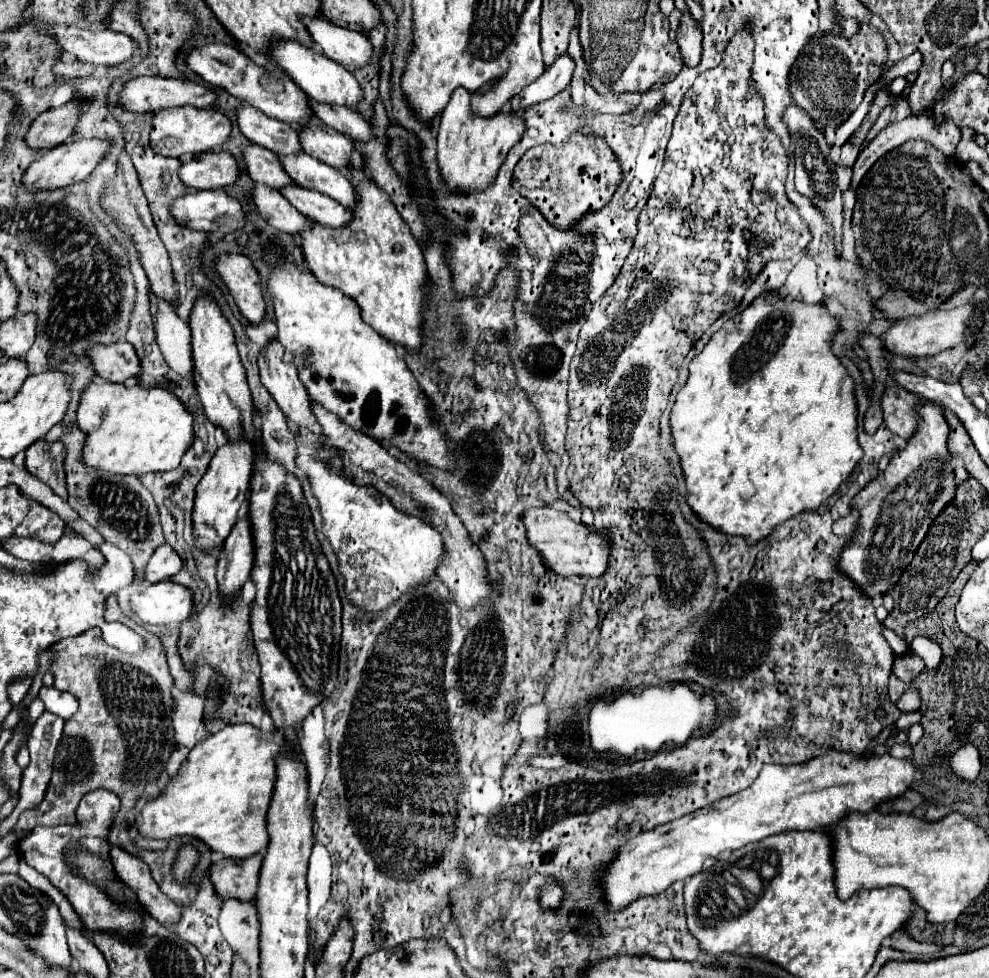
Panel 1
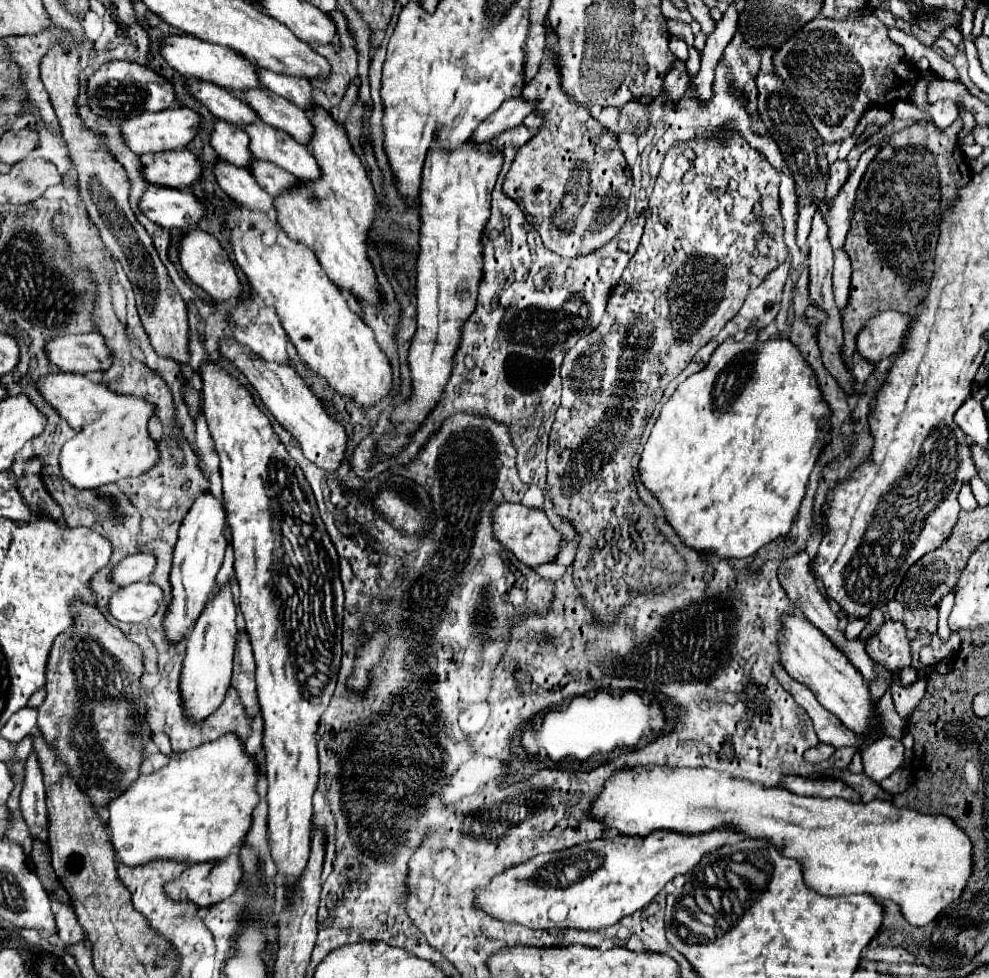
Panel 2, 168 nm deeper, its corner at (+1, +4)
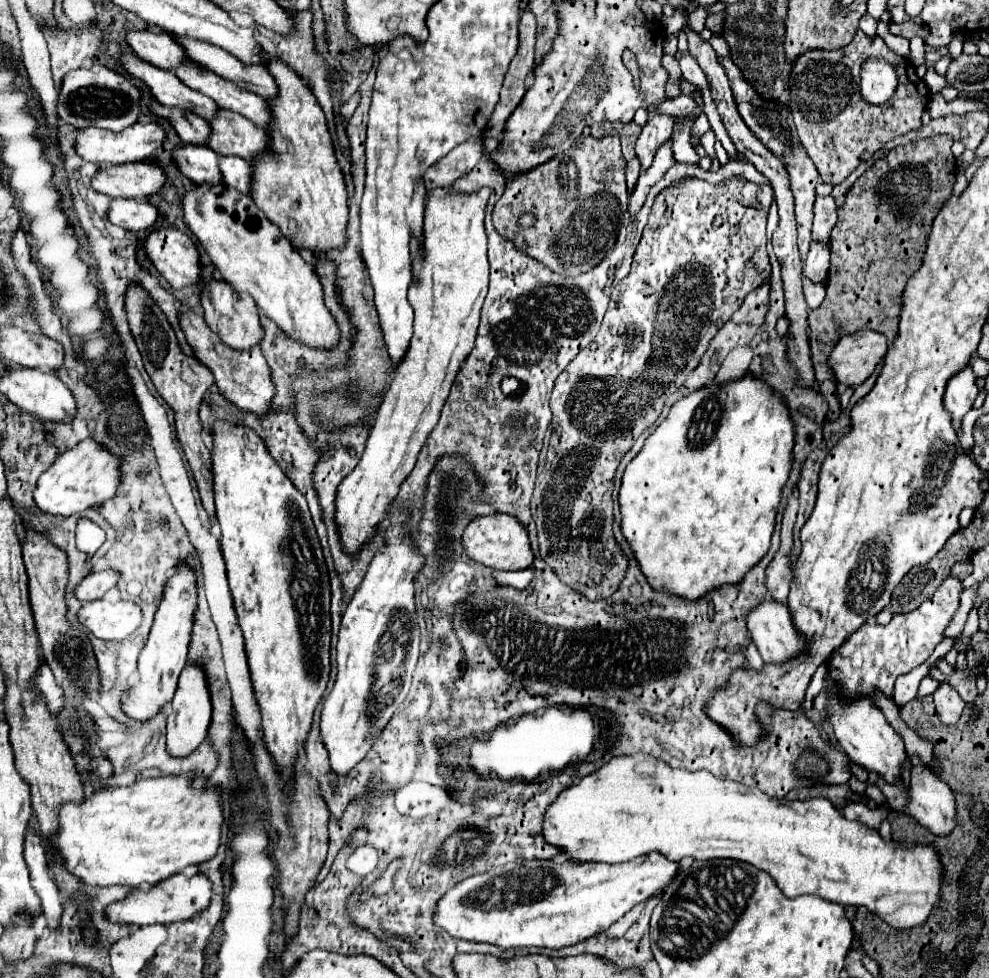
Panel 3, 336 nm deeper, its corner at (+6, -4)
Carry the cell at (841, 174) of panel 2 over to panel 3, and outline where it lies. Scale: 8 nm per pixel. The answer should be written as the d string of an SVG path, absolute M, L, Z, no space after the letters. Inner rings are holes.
M818 196L814 204L814 226L812 238L814 240L828 240L834 224L836 224L836 202L832 196Z

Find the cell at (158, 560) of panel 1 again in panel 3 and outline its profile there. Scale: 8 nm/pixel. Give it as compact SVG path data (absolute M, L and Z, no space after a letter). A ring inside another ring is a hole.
M102 570L102 572L90 572L84 580L80 580L74 588L74 596L80 602L92 602L102 598L108 590L116 586L118 574L114 570Z

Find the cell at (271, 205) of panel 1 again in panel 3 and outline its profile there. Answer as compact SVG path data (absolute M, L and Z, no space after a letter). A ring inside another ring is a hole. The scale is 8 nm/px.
M184 144L172 150L172 162L178 170L196 184L222 184L222 176L218 170L218 154L208 146Z

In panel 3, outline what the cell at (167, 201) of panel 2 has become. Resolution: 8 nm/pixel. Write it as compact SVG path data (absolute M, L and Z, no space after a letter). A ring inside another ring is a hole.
M120 198L120 200L112 200L112 204L106 212L106 218L114 226L122 226L130 232L140 232L140 230L148 230L150 226L154 226L154 222L158 218L158 210L148 202Z

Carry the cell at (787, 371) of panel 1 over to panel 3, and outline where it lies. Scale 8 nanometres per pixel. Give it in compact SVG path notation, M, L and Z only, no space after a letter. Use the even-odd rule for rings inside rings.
M744 376L744 378L724 384L724 386L710 384L706 388L700 388L698 392L692 392L690 396L678 400L670 408L666 420L644 442L644 448L640 450L640 454L626 466L624 476L622 476L620 496L618 496L620 516L622 516L622 520L620 520L622 534L630 546L636 562L640 564L640 570L644 572L648 584L656 592L668 592L668 594L674 594L684 600L698 600L698 598L704 598L706 592L716 590L722 584L738 584L738 580L744 578L746 572L764 558L764 554L770 548L770 538L774 532L774 518L776 518L776 510L780 504L782 486L788 480L790 462L792 462L792 446L794 446L794 422L790 418L788 406L776 392L772 392L772 388L768 388L768 384L764 384L762 380L756 380L752 376Z

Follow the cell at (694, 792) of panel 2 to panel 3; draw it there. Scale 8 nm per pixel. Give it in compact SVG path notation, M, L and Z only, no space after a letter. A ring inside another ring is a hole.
M640 752L614 756L600 770L560 792L544 814L542 836L548 844L560 848L572 862L616 864L646 856L648 852L660 852L672 862L684 856L702 860L742 860L768 872L788 898L814 894L842 906L864 906L898 930L924 924L932 908L940 902L942 868L934 846L916 844L906 848L896 842L884 842L876 830L846 820L826 798L810 798L806 802L776 800L768 798L758 788L720 780L708 770L674 770L664 760Z

